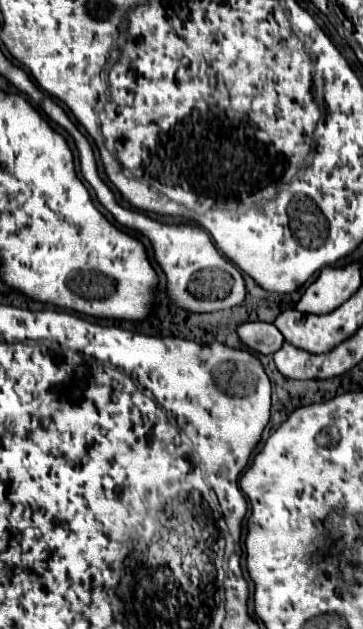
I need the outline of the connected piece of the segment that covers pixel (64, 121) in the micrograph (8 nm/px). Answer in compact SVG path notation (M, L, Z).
M46 98L44 102L44 112L48 114L50 120L54 120L58 126L66 128L72 138L76 140L78 152L80 152L80 168L82 168L82 176L90 182L90 186L94 188L100 204L112 212L114 220L122 226L128 226L132 230L138 230L140 234L144 234L152 246L154 246L154 256L158 260L158 264L162 266L162 270L168 276L168 294L170 298L180 306L186 308L190 312L214 312L214 310L224 310L224 308L232 308L238 306L246 300L246 284L244 284L244 276L238 270L236 264L232 264L232 260L228 260L224 254L218 252L218 248L212 244L210 236L206 230L202 230L196 224L160 224L158 220L150 218L148 214L144 214L142 210L136 208L124 208L116 194L112 192L112 188L108 186L108 182L100 176L98 172L98 164L96 164L96 156L94 150L88 142L88 138L80 132L80 128L70 120L70 116L64 112L62 106L58 106L52 98Z

